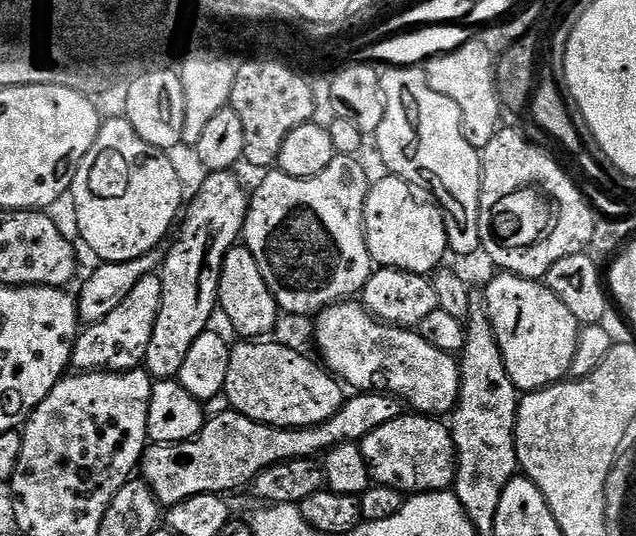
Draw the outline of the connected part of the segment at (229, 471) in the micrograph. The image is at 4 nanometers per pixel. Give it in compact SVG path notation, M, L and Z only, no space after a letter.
M358 392L351 400L350 397L343 399L340 410L328 422L320 422L316 426L307 428L273 428L231 410L218 417L207 419L206 425L201 428L198 435L182 444L151 443L142 455L140 476L162 506L179 504L184 502L184 498L192 498L196 494L213 492L230 494L233 488L245 489L250 481L255 480L261 472L268 470L274 464L289 460L318 458L332 451L333 448L339 448L341 444L361 445L362 440L368 438L368 434L372 434L372 430L380 430L384 422L392 422L397 416L403 415L403 412L403 401L385 392Z

